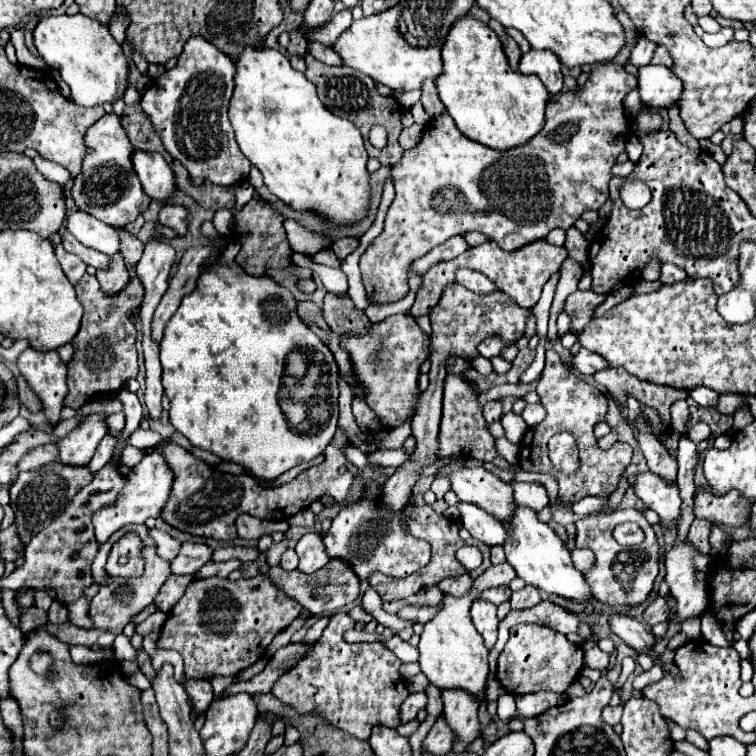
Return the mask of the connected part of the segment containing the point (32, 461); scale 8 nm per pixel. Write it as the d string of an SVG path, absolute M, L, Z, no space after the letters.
M46 444L46 446L38 446L38 448L32 448L28 450L20 462L18 462L18 470L34 470L34 468L40 468L44 464L50 464L58 460L58 450L56 450L56 444Z

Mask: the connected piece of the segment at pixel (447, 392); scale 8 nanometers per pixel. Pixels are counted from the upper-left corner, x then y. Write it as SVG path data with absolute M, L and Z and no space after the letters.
M448 374L444 380L444 412L440 422L440 456L466 456L482 462L494 462L498 452L494 448L494 438L486 428L482 408L478 404L478 394L474 384L466 382L458 374Z

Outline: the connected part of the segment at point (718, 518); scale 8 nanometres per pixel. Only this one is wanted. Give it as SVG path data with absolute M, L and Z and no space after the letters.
M710 490L696 492L694 514L710 522L722 522L726 526L742 526L750 516L750 502L738 492L728 492L726 496L714 496Z

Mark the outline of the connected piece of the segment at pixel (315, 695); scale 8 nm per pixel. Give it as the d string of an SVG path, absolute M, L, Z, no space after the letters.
M334 614L316 646L274 684L272 694L300 714L316 712L326 724L368 740L374 726L396 728L400 724L400 704L408 690L400 676L402 662L378 642L344 642L344 622L344 614Z

